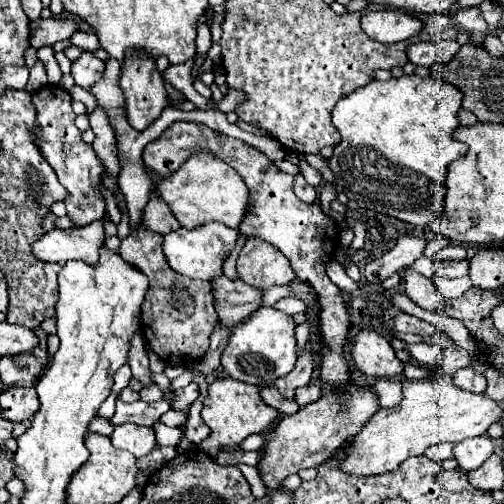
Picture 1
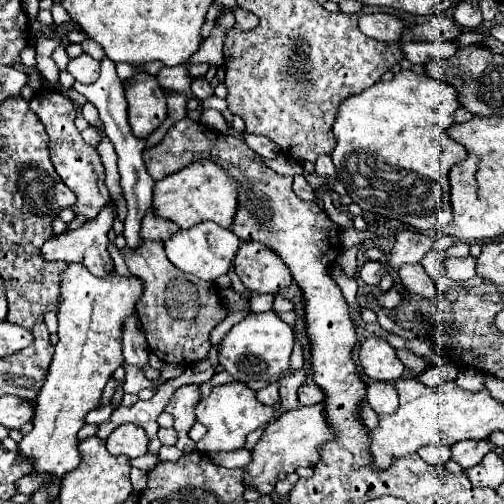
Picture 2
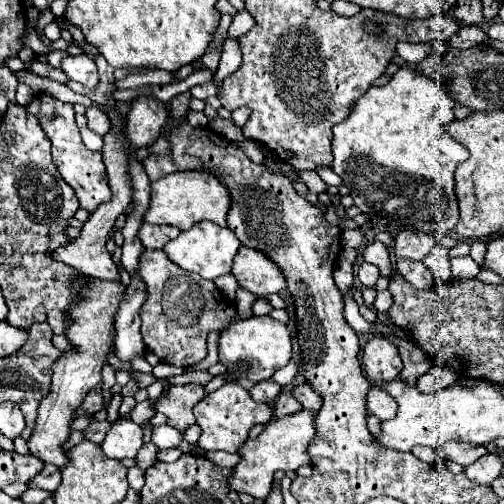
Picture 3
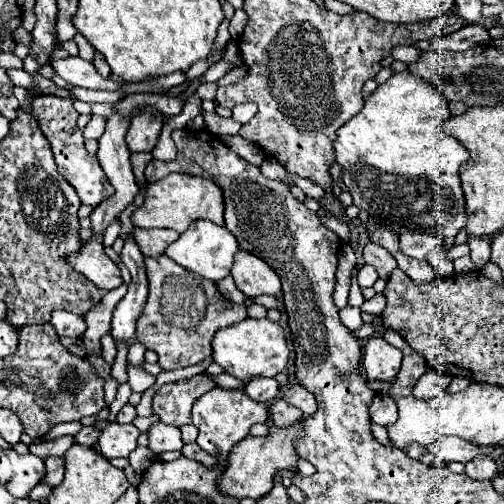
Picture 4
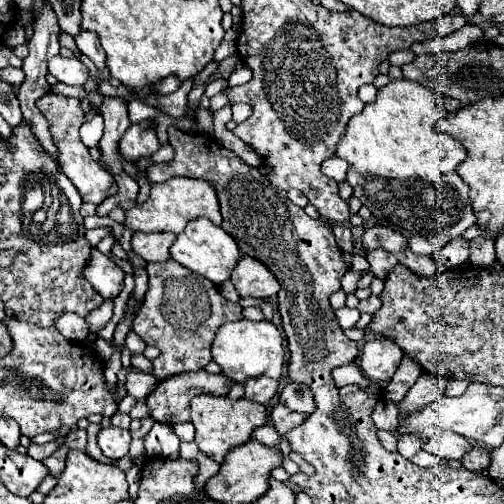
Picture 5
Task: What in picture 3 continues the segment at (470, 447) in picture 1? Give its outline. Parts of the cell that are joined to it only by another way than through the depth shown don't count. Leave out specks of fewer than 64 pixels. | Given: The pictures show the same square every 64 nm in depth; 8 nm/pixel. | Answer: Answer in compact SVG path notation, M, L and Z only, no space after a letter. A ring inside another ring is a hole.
M450 440L448 444L442 444L438 448L438 452L446 458L446 460L452 460L456 464L462 464L462 466L468 466L472 464L476 458L484 456L486 454L486 448L484 446L478 446L478 444L464 444L464 442L458 442L458 440Z

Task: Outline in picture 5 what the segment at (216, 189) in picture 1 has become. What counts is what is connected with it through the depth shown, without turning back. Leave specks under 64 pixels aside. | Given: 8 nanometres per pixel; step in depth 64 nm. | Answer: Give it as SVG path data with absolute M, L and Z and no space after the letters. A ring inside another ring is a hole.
M176 176L176 178L170 178L162 184L152 184L150 198L144 204L136 204L132 210L126 210L124 226L132 228L132 232L172 232L172 234L180 234L184 230L184 226L198 216L206 216L216 226L220 226L222 216L220 216L216 190L204 180Z

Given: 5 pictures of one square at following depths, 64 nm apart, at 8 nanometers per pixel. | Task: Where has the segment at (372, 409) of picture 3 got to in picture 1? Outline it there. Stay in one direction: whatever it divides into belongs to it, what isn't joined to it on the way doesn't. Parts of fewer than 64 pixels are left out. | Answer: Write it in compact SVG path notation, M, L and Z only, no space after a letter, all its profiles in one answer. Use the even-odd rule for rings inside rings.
M378 380L372 384L376 398L380 402L380 408L394 408L402 400L400 382L396 380Z

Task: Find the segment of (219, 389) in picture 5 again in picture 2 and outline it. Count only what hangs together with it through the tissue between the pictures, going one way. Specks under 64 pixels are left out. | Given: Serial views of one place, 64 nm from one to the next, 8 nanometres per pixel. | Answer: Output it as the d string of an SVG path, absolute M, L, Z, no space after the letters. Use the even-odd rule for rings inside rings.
M188 384L184 388L178 388L168 400L168 408L164 412L170 412L174 416L174 428L178 430L178 442L176 448L182 452L194 452L196 442L188 438L188 430L194 424L194 406L200 402L200 388L198 384Z

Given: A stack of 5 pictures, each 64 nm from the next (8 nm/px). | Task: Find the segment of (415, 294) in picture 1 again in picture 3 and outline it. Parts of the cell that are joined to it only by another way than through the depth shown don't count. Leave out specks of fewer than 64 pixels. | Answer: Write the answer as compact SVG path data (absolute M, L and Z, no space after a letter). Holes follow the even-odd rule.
M398 260L398 272L414 286L414 288L432 288L436 278L428 270L424 262L414 262L414 260Z

